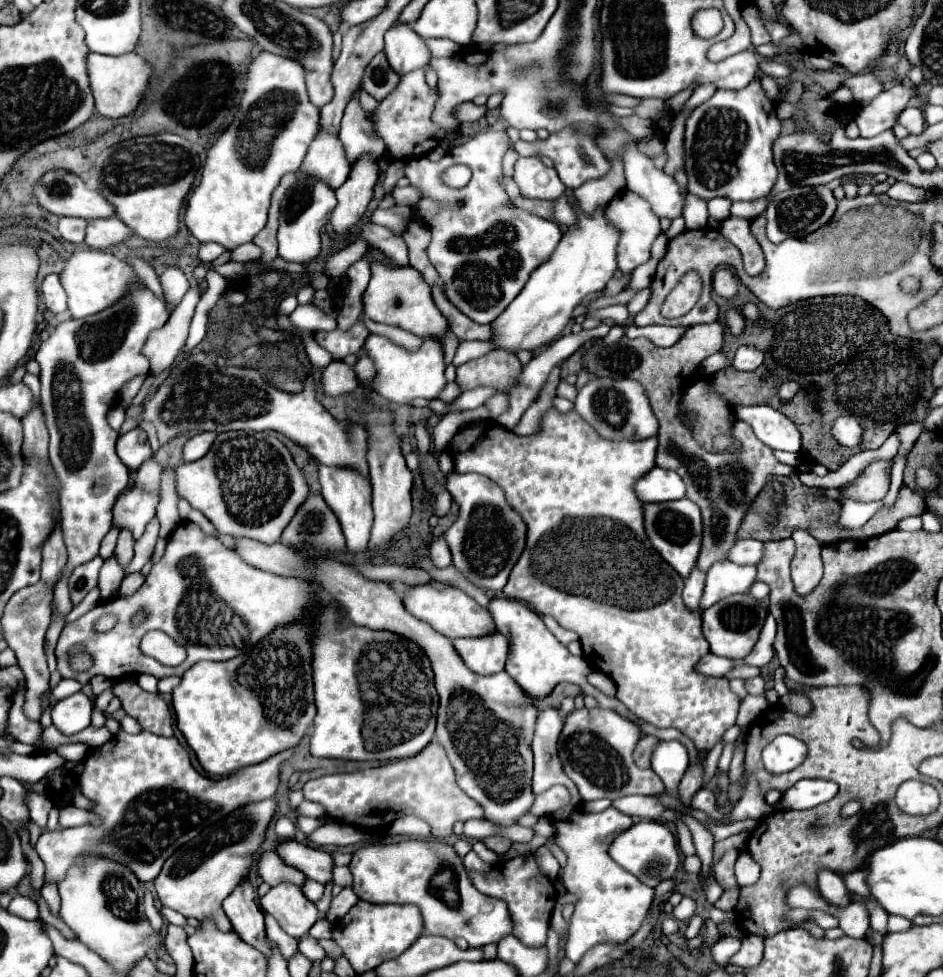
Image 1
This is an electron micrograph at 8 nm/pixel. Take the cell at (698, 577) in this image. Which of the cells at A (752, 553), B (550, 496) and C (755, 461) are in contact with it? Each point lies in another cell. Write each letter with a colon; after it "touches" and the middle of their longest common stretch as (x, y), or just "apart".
A: apart
B: touches (683, 600)
C: touches (701, 569)

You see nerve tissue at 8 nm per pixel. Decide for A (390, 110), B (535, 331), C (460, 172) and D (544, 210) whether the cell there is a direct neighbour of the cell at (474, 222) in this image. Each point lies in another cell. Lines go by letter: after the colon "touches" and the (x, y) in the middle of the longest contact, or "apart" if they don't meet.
A: touches (415, 157)
B: touches (527, 279)
C: touches (452, 165)
D: touches (528, 211)

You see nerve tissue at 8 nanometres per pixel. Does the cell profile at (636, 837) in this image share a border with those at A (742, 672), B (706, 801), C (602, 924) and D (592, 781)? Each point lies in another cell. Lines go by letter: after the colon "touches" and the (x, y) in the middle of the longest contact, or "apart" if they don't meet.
A: apart
B: apart
C: touches (621, 865)
D: apart

